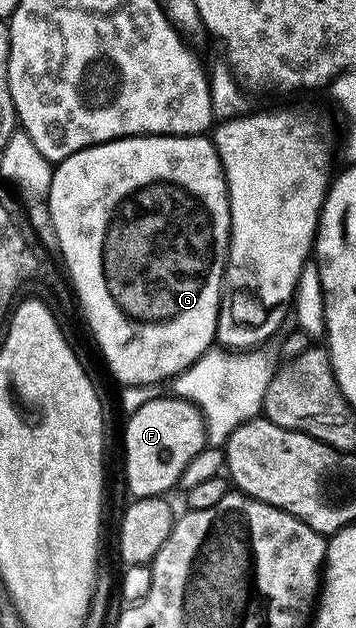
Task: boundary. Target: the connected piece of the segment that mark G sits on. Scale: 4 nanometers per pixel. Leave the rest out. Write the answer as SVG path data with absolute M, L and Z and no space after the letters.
M147 134L136 138L117 138L111 142L102 142L98 146L89 146L72 156L68 156L62 162L53 167L54 175L50 181L50 200L48 209L50 212L50 225L53 226L58 237L58 250L62 258L66 261L66 270L70 273L70 282L74 285L74 290L78 293L76 297L77 305L86 313L86 322L90 325L90 330L94 333L94 338L98 341L98 346L102 349L102 358L106 361L106 366L119 378L120 383L126 386L149 386L173 379L175 375L181 373L192 365L203 353L215 345L218 332L218 310L222 307L222 277L226 271L226 250L230 246L230 196L226 187L226 173L222 171L222 161L216 152L213 141L209 137L201 134Z

